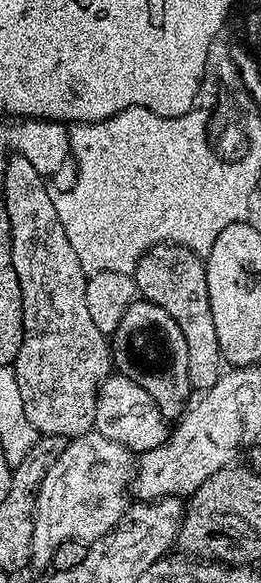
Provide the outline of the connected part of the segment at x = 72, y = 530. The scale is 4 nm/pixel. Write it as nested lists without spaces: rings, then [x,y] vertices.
[[[97,432],[80,434],[79,437],[70,439],[66,448],[60,452],[55,463],[49,468],[49,472],[45,472],[45,480],[35,500],[31,566],[50,567],[53,552],[57,552],[57,544],[65,544],[65,540],[78,538],[93,543],[106,530],[110,530],[113,520],[118,520],[129,505],[129,491],[132,489],[136,473],[136,451],[121,445],[117,440],[109,440],[109,436],[101,436]]]

